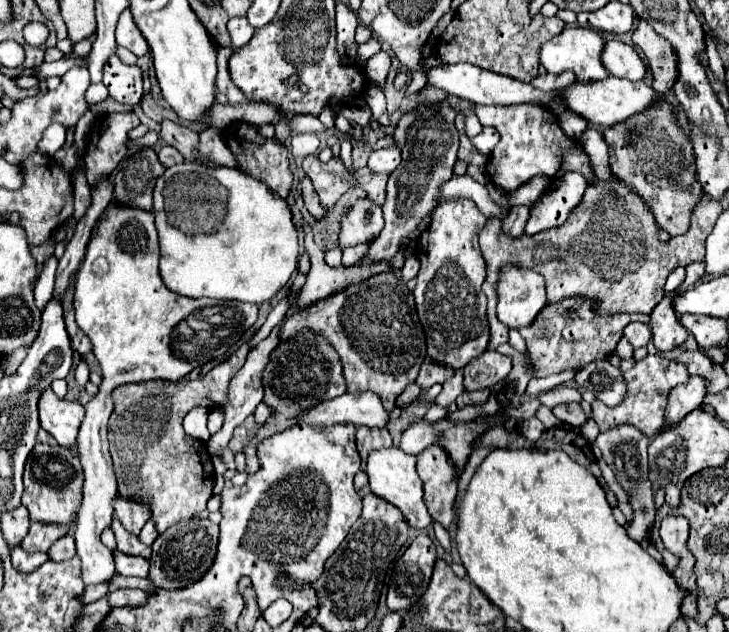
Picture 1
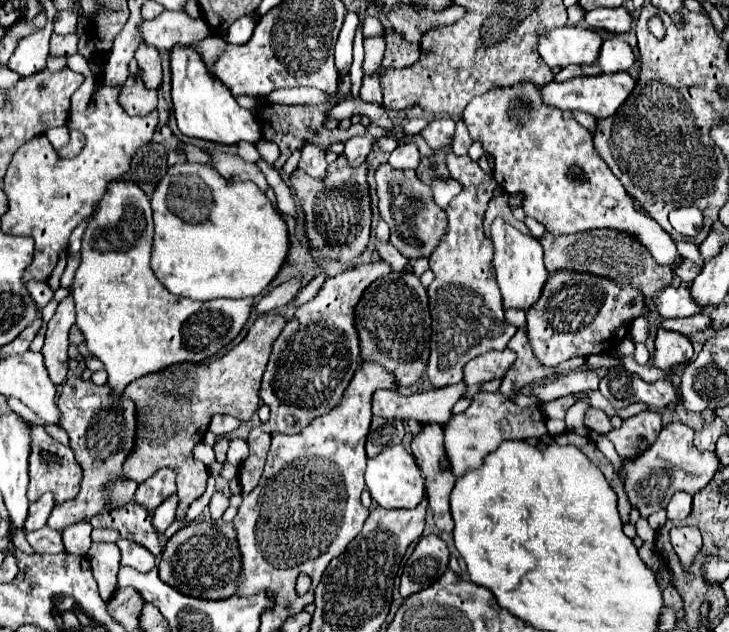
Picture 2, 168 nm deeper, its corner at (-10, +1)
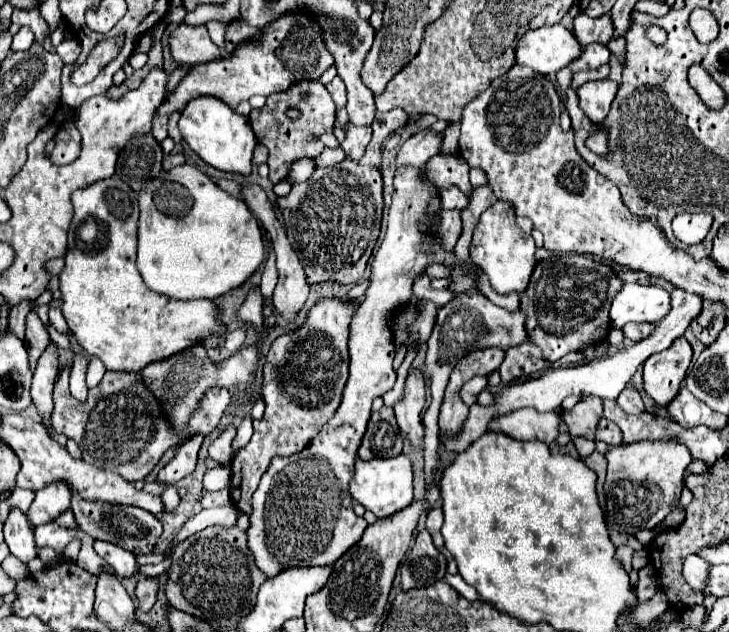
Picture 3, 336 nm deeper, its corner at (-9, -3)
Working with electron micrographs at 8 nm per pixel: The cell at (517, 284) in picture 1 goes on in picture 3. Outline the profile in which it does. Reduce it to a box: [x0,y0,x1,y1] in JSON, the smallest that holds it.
[471,201,535,295]

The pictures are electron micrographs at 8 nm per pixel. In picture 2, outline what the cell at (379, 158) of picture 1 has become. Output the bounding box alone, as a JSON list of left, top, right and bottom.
[388,143,420,169]

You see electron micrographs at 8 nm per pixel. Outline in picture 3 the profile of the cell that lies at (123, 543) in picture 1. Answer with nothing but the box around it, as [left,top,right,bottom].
[71,495,161,555]

